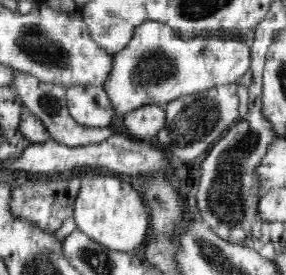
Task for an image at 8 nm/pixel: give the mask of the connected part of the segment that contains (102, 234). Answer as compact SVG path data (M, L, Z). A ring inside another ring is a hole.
M92 174L82 179L74 203L74 217L77 229L87 238L113 251L139 250L150 230L150 217L140 191L117 175Z

